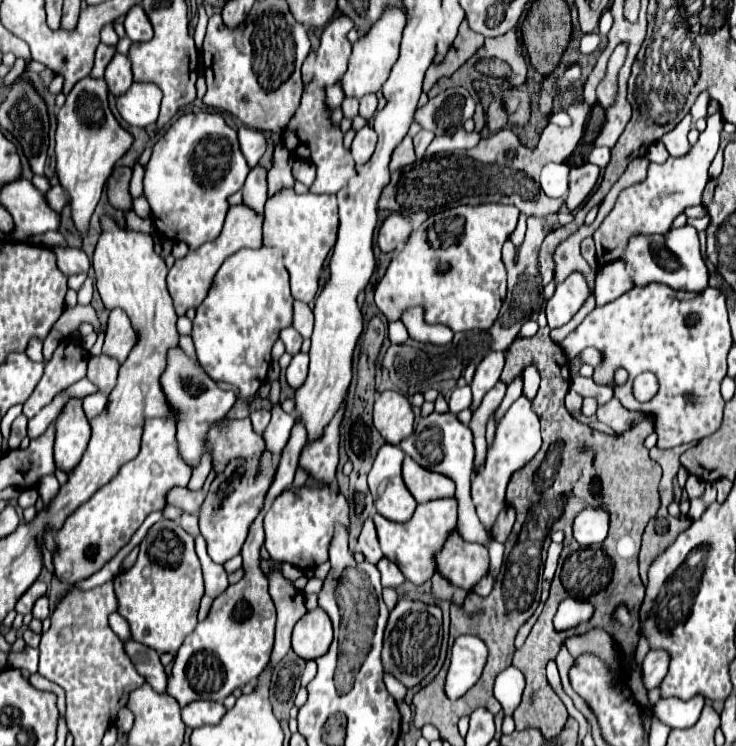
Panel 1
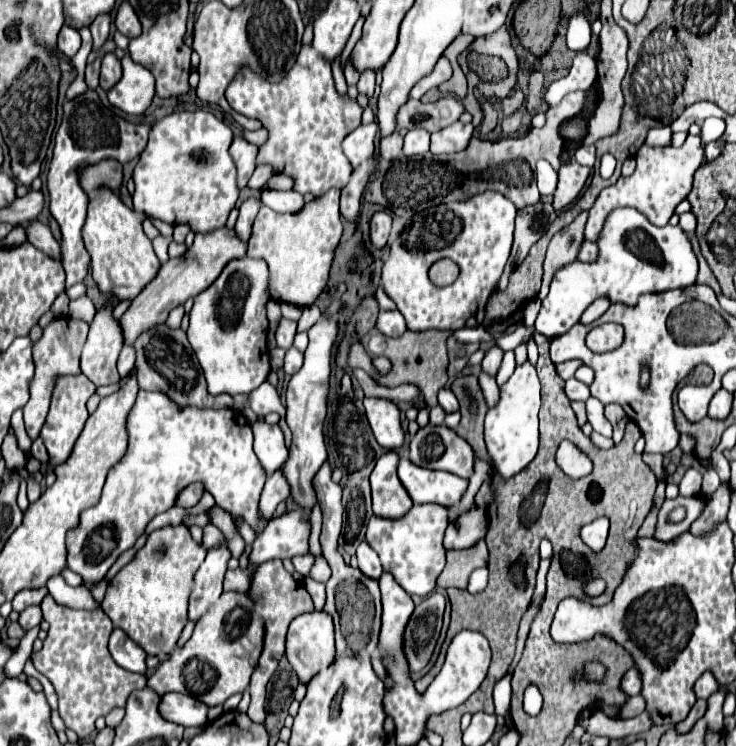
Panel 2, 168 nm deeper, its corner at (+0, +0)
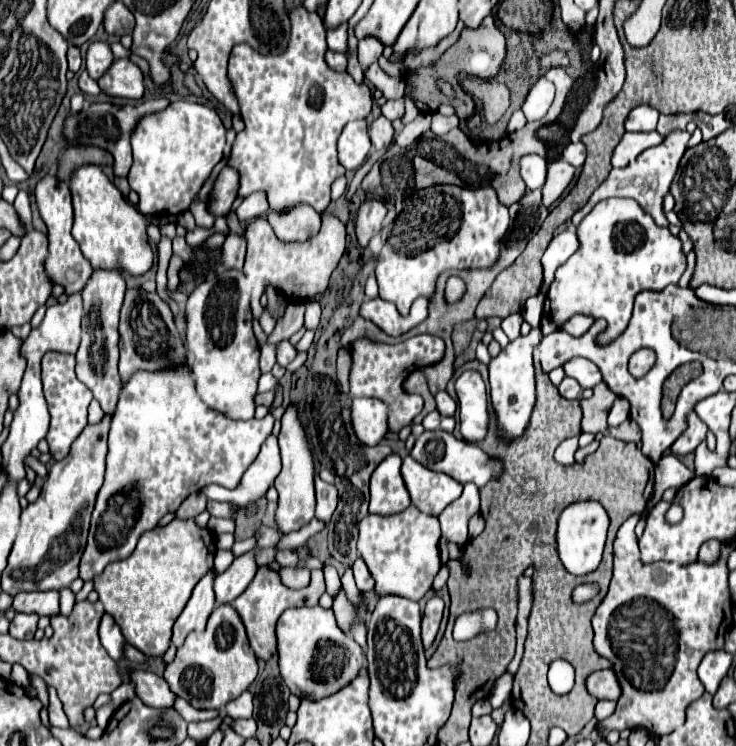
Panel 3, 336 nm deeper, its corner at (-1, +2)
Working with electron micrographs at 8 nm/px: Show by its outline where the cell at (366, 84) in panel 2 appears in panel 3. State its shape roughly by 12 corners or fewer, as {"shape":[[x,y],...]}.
{"shape":[[374,38],[358,42],[362,72],[378,62],[384,46]]}

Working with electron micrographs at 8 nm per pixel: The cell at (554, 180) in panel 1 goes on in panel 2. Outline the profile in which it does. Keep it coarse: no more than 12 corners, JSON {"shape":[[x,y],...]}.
{"shape":[[547,160],[537,162],[535,182],[543,196],[557,188],[557,172]]}

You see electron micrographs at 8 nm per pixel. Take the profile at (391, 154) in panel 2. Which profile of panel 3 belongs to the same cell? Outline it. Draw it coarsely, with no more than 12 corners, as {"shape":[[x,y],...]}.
{"shape":[[384,116],[368,126],[372,146],[386,150],[394,142],[392,122]]}

